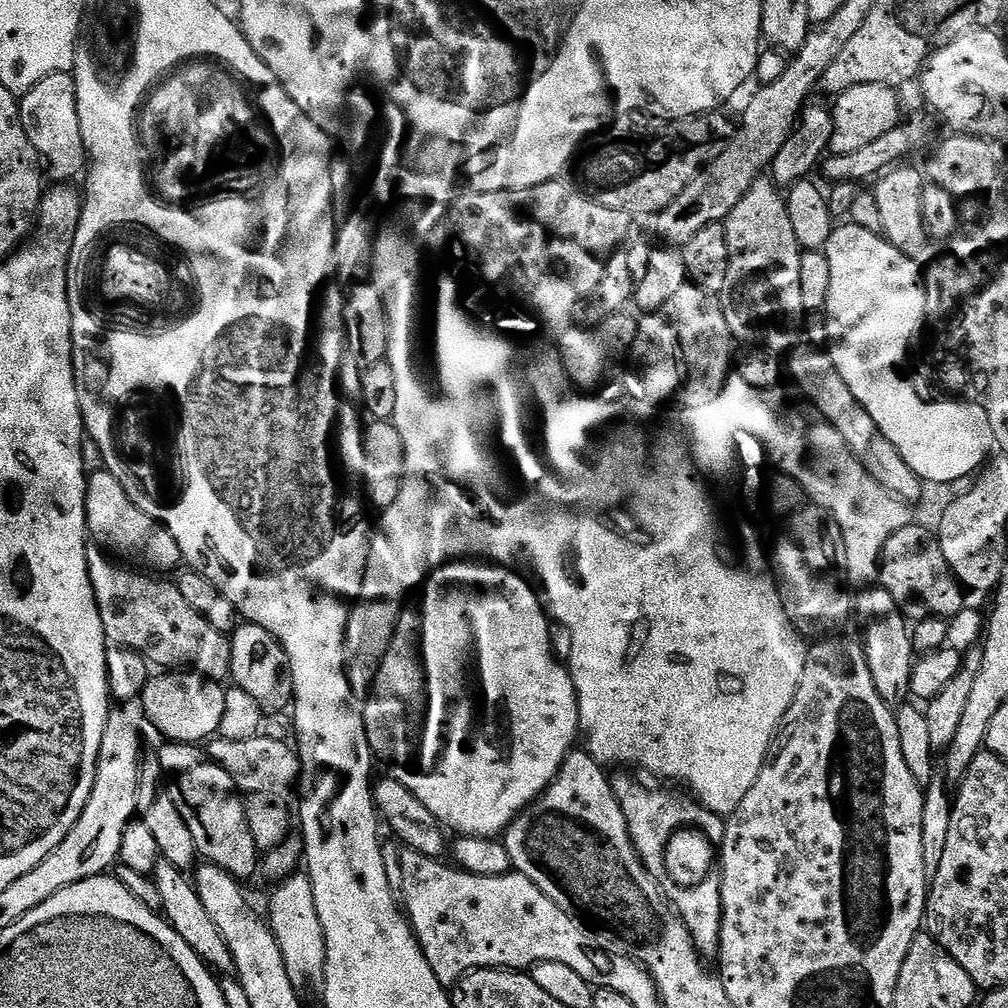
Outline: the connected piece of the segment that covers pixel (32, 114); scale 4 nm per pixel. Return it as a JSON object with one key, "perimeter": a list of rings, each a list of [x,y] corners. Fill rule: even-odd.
{"perimeter":[[[51,72],[38,86],[23,93],[18,100],[20,121],[30,138],[30,142],[38,150],[41,161],[47,171],[52,172],[60,182],[68,182],[85,171],[86,155],[83,146],[83,132],[78,122],[80,105],[76,93],[76,77],[72,72]]]}

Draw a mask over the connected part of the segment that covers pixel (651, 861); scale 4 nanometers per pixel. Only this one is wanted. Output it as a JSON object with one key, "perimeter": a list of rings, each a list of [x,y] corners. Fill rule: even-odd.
{"perimeter":[[[628,776],[611,777],[612,789],[622,806],[622,814],[626,818],[626,826],[630,830],[630,838],[634,842],[634,850],[646,866],[650,878],[660,885],[664,897],[671,900],[673,908],[686,922],[690,934],[694,938],[694,946],[701,957],[719,957],[720,931],[722,930],[722,894],[720,893],[720,873],[713,870],[701,885],[693,888],[679,888],[674,881],[666,878],[664,870],[664,851],[671,838],[681,826],[691,826],[702,832],[713,846],[719,846],[724,840],[725,817],[711,812],[698,802],[692,802],[687,808],[676,796],[668,792],[647,792],[636,780]]]}

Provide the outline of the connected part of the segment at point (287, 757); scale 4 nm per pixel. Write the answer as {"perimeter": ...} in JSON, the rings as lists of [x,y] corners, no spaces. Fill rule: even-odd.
{"perimeter":[[[261,734],[254,738],[245,738],[243,742],[230,742],[213,738],[207,741],[208,756],[230,778],[234,778],[237,789],[244,794],[278,794],[287,797],[288,791],[300,783],[300,753],[291,743],[275,740],[272,736]]]}

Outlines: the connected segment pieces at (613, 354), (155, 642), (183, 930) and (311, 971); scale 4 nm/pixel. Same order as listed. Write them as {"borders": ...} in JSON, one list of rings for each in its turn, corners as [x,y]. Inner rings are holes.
{"borders":[[[[625,310],[614,314],[610,318],[606,318],[606,322],[602,322],[593,328],[578,328],[568,326],[568,329],[560,336],[560,344],[558,343],[558,351],[560,360],[564,364],[564,372],[568,375],[568,380],[573,388],[584,394],[596,394],[604,388],[616,376],[616,363],[620,360],[620,355],[627,353],[632,347],[634,338],[638,334],[638,320],[634,315],[631,316],[631,311]]],[[[89,547],[90,586],[98,602],[98,614],[102,614],[102,626],[109,645],[134,650],[149,665],[156,667],[157,664],[160,670],[191,670],[217,682],[231,677],[231,639],[225,633],[214,630],[214,626],[198,614],[198,610],[190,607],[190,602],[182,598],[176,583],[143,571],[119,568],[107,558],[99,547]]],[[[163,858],[158,862],[154,879],[158,886],[158,894],[162,898],[163,917],[168,924],[198,954],[209,968],[220,974],[228,974],[233,971],[230,946],[226,946],[226,938],[222,938],[222,930],[214,926],[214,918],[202,906],[202,898],[198,898],[198,890],[190,879],[189,873],[178,870],[178,866],[170,866]]],[[[300,870],[279,885],[272,896],[272,905],[266,911],[270,927],[282,950],[286,970],[292,984],[298,990],[304,990],[307,984],[323,981],[326,966],[326,938],[322,922],[318,918],[318,906],[314,906],[314,886],[307,871]]]]}

